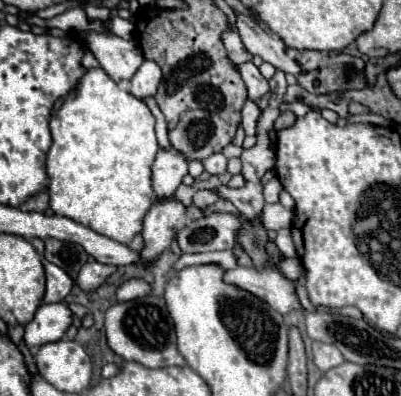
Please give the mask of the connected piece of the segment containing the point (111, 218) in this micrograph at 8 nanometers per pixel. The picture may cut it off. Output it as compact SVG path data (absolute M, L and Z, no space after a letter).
M101 67L89 69L77 89L73 89L59 111L51 115L49 121L53 143L47 153L47 175L49 175L49 205L55 215L69 217L93 231L115 239L119 243L129 243L141 233L143 217L155 203L155 193L151 189L151 165L159 151L155 139L155 117L151 109L125 89L121 89Z

